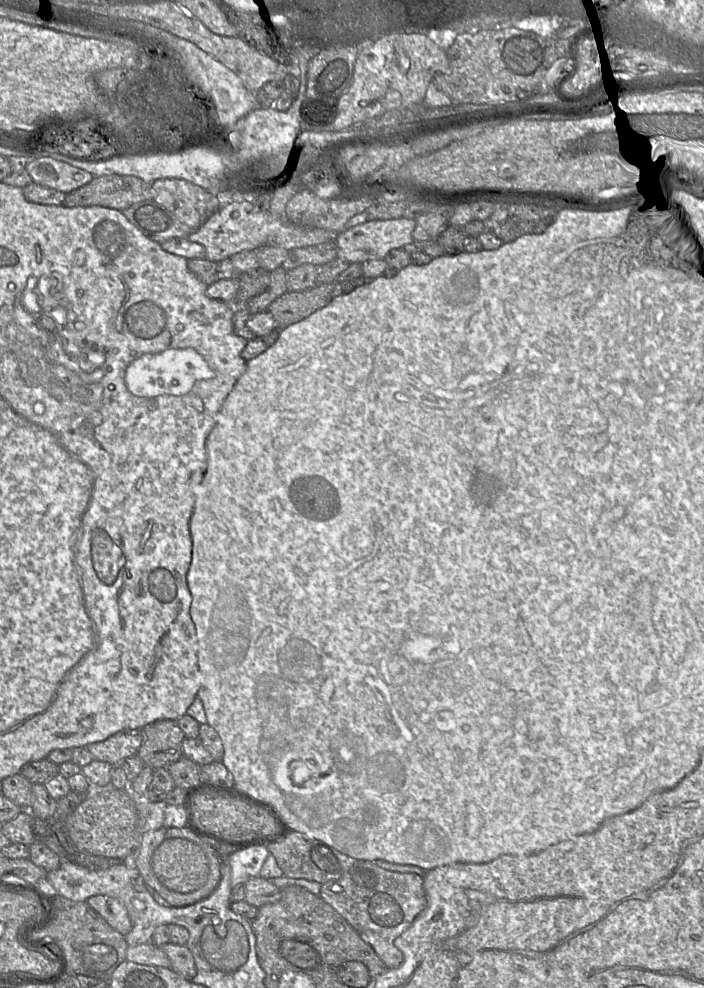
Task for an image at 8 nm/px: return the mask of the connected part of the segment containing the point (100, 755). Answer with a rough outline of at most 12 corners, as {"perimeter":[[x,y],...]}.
{"perimeter":[[124,729],[86,747],[117,765],[137,755],[141,729]]}

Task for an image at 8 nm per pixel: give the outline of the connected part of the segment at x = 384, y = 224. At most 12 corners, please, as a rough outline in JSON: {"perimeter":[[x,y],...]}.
{"perimeter":[[416,219],[367,220],[342,230],[337,257],[384,259],[413,242]]}

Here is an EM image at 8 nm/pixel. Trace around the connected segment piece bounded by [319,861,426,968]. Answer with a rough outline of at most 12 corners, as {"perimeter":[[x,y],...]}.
{"perimeter":[[357,861],[319,895],[388,968],[423,877]]}

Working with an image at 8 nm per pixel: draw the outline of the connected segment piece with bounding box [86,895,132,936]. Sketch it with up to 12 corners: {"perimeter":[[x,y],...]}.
{"perimeter":[[95,895],[86,903],[122,935],[131,931],[118,899]]}

